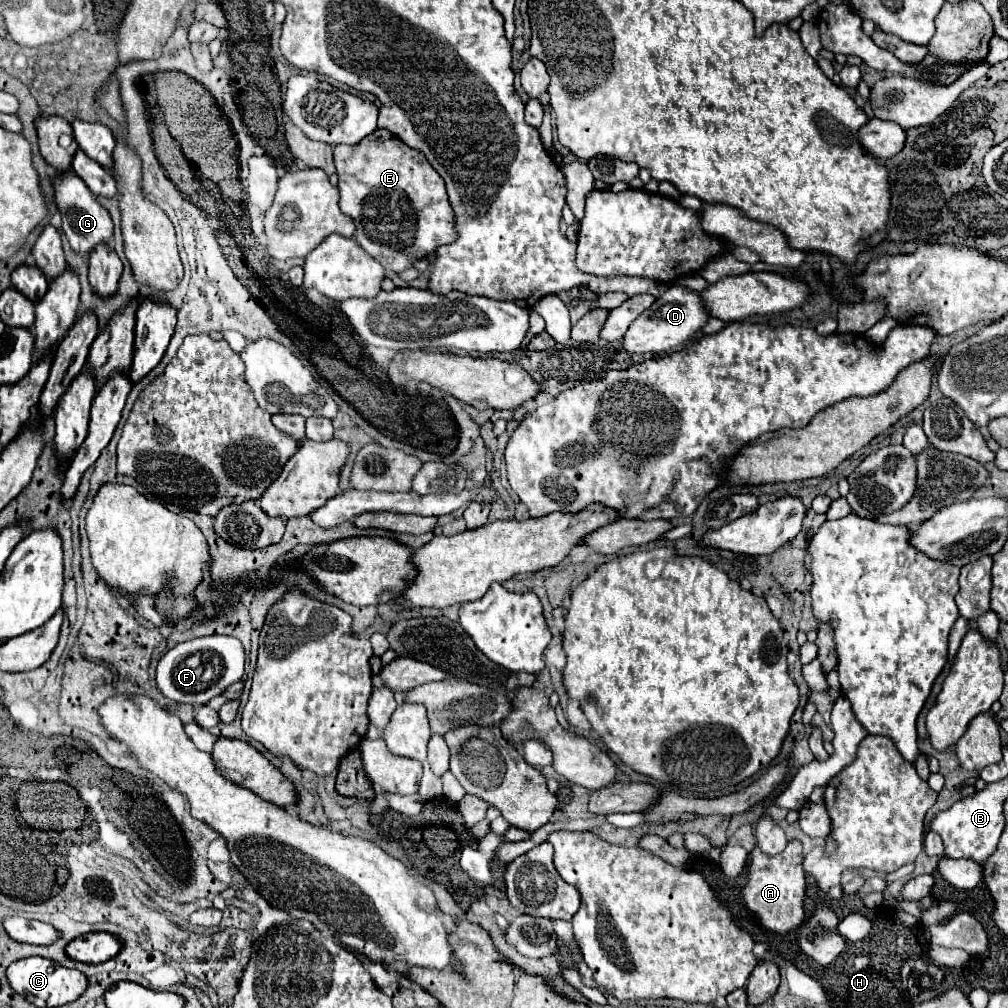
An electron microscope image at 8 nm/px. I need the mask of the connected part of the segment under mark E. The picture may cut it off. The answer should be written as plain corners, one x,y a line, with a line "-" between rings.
376,129
356,145
336,145
334,163
338,173
340,209
356,223
354,239
368,255
382,263
384,269
392,273
410,269
414,261
424,259
428,253
434,253
436,247
452,243
456,239
454,213
446,197
444,181
436,175
436,171
430,167
430,163
420,151
406,147
406,143
402,143
390,131

